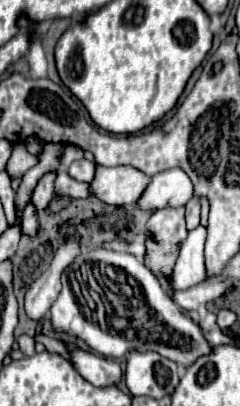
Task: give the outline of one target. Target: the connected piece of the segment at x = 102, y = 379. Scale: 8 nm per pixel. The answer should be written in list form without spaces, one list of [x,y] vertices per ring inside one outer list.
[[[71,348],[71,360],[73,360],[75,370],[97,388],[117,386],[123,376],[123,370],[115,360],[95,356],[93,352],[83,352],[79,348]]]

